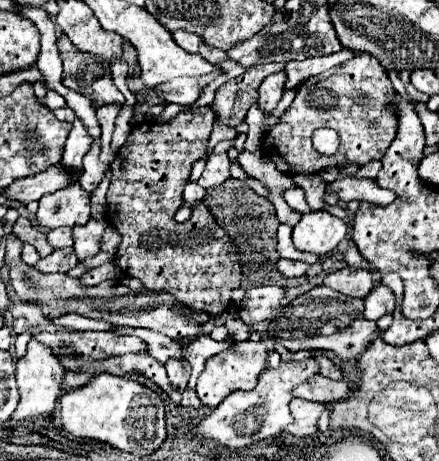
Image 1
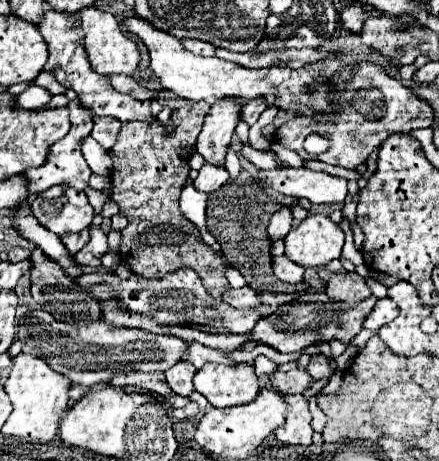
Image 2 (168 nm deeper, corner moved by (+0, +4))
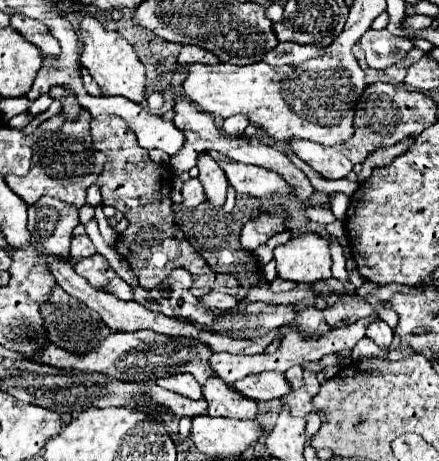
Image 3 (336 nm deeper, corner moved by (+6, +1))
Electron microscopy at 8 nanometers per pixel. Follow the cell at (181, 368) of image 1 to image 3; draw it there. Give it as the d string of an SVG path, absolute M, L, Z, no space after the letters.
M172 374L166 378L158 378L156 384L170 390L170 392L180 394L180 396L188 396L192 400L202 398L202 386L194 380L192 374Z

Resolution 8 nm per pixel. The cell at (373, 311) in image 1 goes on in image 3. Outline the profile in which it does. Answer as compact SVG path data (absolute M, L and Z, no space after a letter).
M378 320L378 322L372 322L372 324L368 326L366 336L372 338L380 348L388 348L388 346L392 344L392 336L394 336L394 334L392 334L392 328L390 328L386 322Z

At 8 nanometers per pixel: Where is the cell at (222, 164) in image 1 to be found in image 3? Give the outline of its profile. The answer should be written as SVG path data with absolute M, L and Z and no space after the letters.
M192 178L182 186L182 196L184 196L184 202L182 202L184 206L198 206L206 200L204 188L202 188L198 178Z

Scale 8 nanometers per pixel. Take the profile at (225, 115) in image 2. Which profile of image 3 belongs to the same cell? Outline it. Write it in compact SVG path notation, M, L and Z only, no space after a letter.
M208 152L198 156L198 170L200 170L198 180L202 182L202 186L206 190L206 200L212 206L222 206L226 202L228 182L226 182L226 176L222 174L220 166Z

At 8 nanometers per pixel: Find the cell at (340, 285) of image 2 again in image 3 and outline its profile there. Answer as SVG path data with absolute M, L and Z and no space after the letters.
M340 296L340 300L334 306L324 308L324 316L330 328L342 328L372 314L372 306L364 302L360 296Z

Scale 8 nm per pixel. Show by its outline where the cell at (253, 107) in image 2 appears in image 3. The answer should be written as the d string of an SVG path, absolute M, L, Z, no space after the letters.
M238 114L238 116L230 116L230 118L226 118L224 120L224 132L228 134L228 136L244 136L244 128L248 126L248 118L244 118L242 114Z

